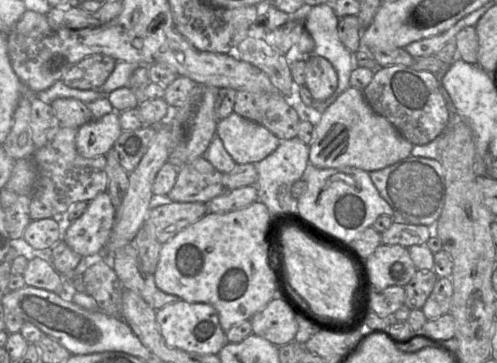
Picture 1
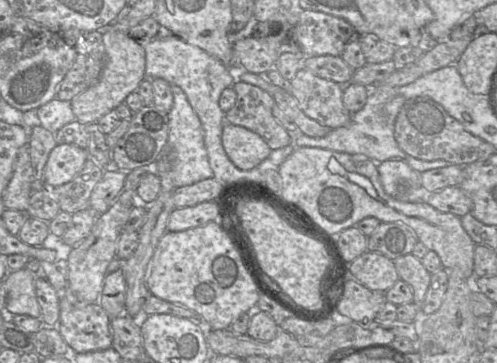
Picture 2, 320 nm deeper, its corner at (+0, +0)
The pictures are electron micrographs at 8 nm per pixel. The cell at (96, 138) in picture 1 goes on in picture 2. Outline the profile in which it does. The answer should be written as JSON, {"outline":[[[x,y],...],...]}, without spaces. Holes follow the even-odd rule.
{"outline":[[[57,144],[44,167],[44,183],[48,188],[55,188],[72,181],[88,158],[87,149],[73,144]]]}

